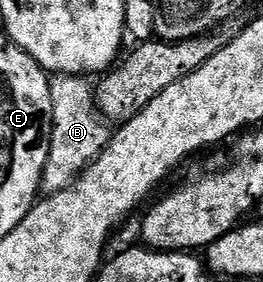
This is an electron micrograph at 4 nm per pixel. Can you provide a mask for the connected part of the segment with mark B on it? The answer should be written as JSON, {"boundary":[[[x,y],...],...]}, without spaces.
{"boundary":[[[57,75],[52,80],[50,98],[52,99],[52,137],[50,138],[50,154],[46,158],[42,188],[45,193],[60,192],[68,188],[91,164],[102,154],[110,139],[110,124],[96,109],[96,98],[93,85],[87,84],[84,76]]]}

